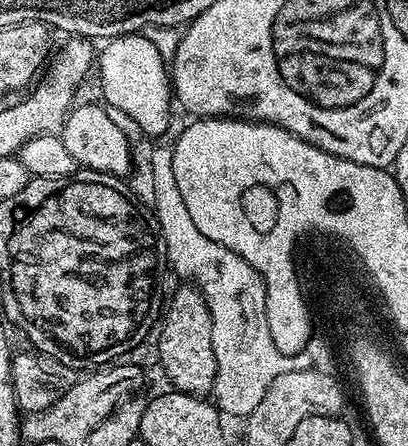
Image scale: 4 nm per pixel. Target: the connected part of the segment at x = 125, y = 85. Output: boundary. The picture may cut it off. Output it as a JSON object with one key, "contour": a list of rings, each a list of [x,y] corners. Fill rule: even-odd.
{"contour":[[[141,32],[111,37],[103,45],[106,46],[100,49],[96,57],[96,75],[98,73],[102,80],[102,93],[107,101],[105,104],[115,114],[123,113],[148,136],[162,137],[169,127],[172,110],[172,81],[168,76],[168,61]]]}

